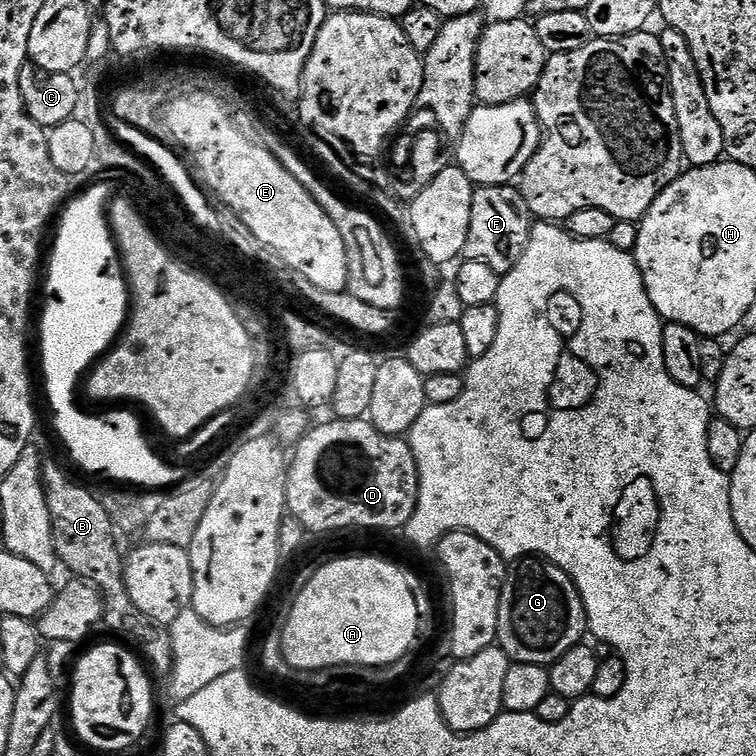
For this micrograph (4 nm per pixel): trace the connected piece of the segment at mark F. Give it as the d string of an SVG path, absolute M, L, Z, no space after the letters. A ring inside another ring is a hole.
M485 184L472 194L470 234L466 234L464 256L474 262L486 262L490 270L509 272L522 258L532 233L534 217L522 198L519 187L506 184Z

